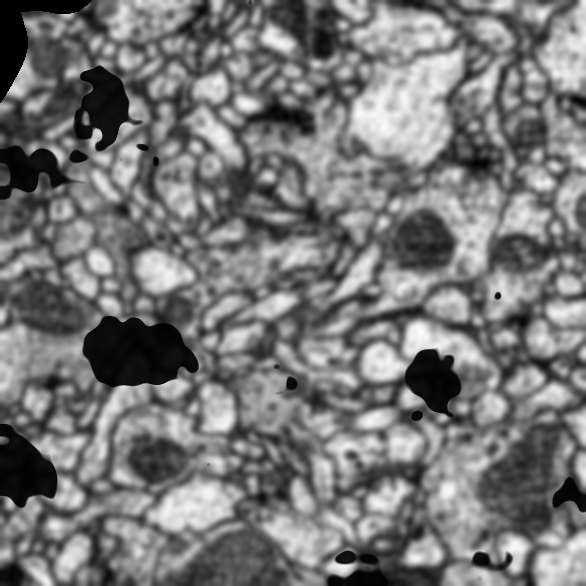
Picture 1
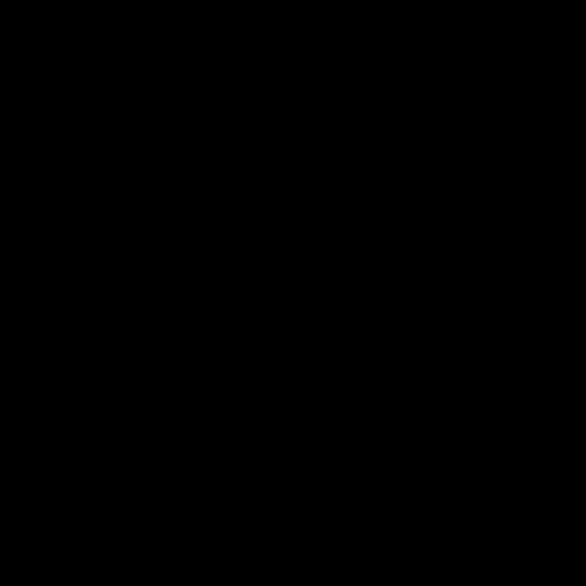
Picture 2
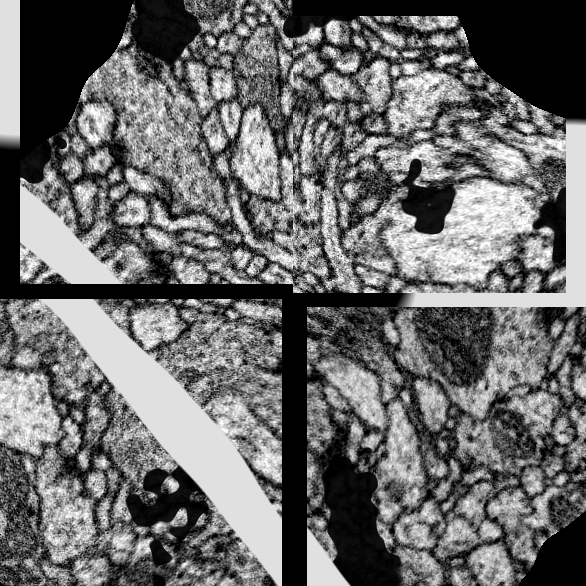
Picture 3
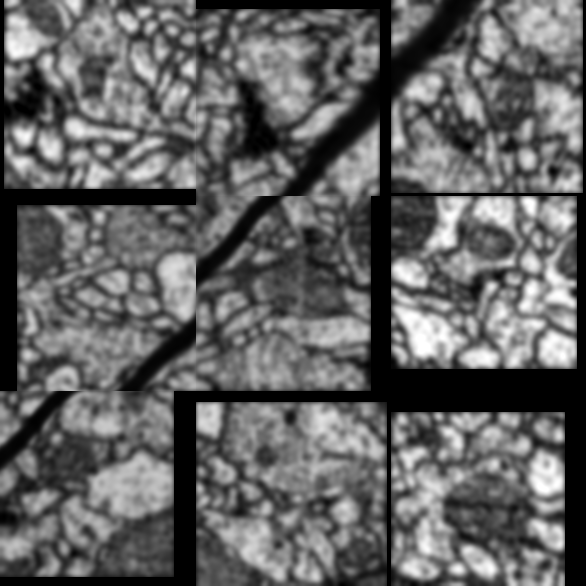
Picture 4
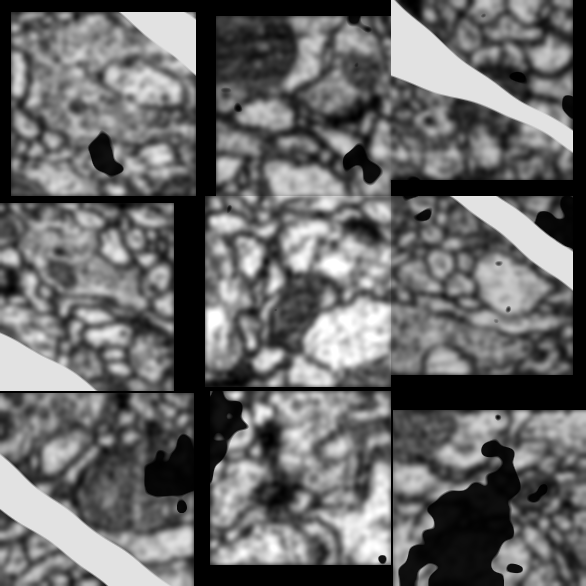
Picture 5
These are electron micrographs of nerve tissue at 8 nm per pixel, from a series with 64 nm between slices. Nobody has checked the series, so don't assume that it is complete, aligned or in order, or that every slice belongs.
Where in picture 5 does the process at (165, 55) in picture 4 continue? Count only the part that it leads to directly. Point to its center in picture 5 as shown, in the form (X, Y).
(135, 242)

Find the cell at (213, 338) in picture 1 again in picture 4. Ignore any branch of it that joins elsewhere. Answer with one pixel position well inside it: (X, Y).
(204, 308)

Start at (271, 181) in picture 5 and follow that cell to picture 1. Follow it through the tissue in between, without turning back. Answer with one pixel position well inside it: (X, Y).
(471, 372)

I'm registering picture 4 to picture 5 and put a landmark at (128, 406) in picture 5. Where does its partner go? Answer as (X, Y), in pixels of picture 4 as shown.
(285, 216)

